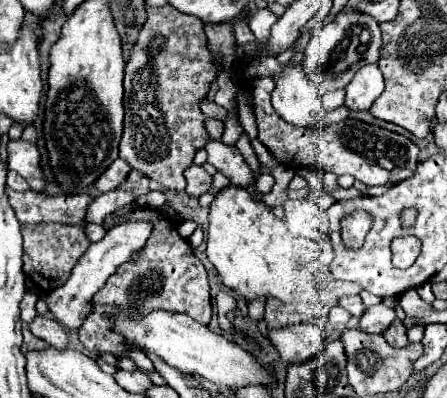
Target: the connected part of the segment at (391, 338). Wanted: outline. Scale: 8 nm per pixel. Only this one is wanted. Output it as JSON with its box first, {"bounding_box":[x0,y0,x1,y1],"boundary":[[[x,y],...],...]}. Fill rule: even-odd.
{"bounding_box":[384,319,408,347],"boundary":[[[396,319],[394,325],[390,325],[386,331],[384,331],[384,337],[388,339],[390,345],[394,347],[404,347],[408,345],[408,339],[406,339],[406,327]]]}

